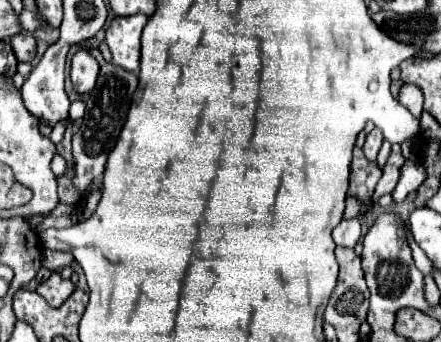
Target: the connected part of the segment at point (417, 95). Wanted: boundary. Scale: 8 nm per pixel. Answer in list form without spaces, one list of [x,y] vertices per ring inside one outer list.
[[[403,85],[401,93],[399,93],[399,103],[403,107],[407,107],[411,111],[411,115],[415,115],[415,119],[421,117],[423,111],[423,93],[419,87],[415,85]]]

